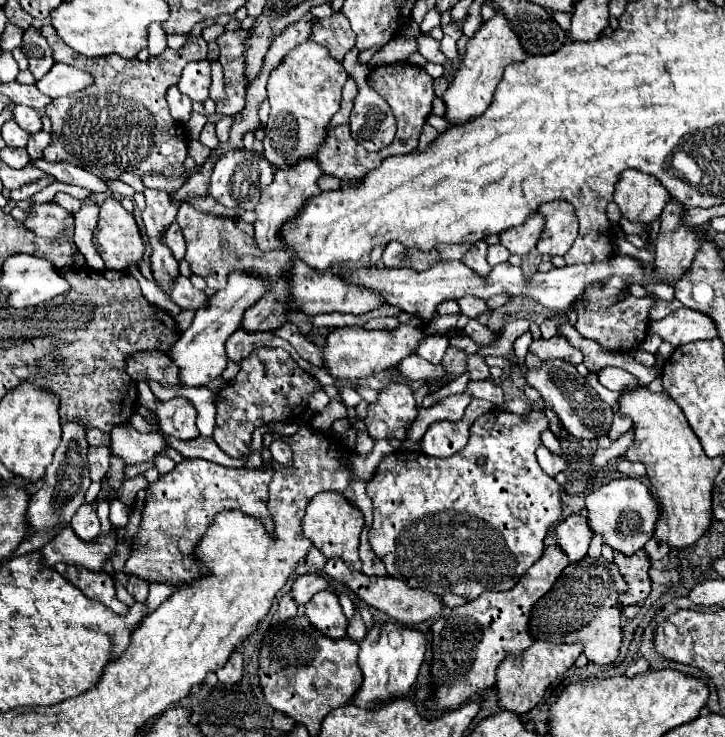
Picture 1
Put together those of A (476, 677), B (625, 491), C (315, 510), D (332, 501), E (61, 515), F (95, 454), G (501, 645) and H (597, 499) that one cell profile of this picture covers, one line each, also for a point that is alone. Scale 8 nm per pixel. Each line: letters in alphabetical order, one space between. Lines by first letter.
A G
B H
C D
E
F

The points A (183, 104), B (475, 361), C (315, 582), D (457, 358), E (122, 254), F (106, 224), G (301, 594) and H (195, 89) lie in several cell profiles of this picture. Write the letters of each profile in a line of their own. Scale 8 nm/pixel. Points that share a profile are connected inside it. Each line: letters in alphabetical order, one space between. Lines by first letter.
A
B
C G
D
E F
H

